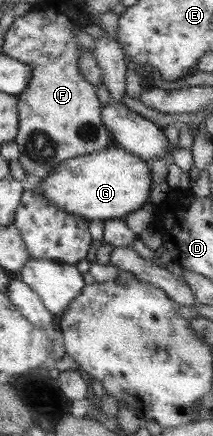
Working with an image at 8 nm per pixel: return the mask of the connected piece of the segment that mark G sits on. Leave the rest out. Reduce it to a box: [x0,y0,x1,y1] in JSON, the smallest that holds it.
[34,145,155,220]

